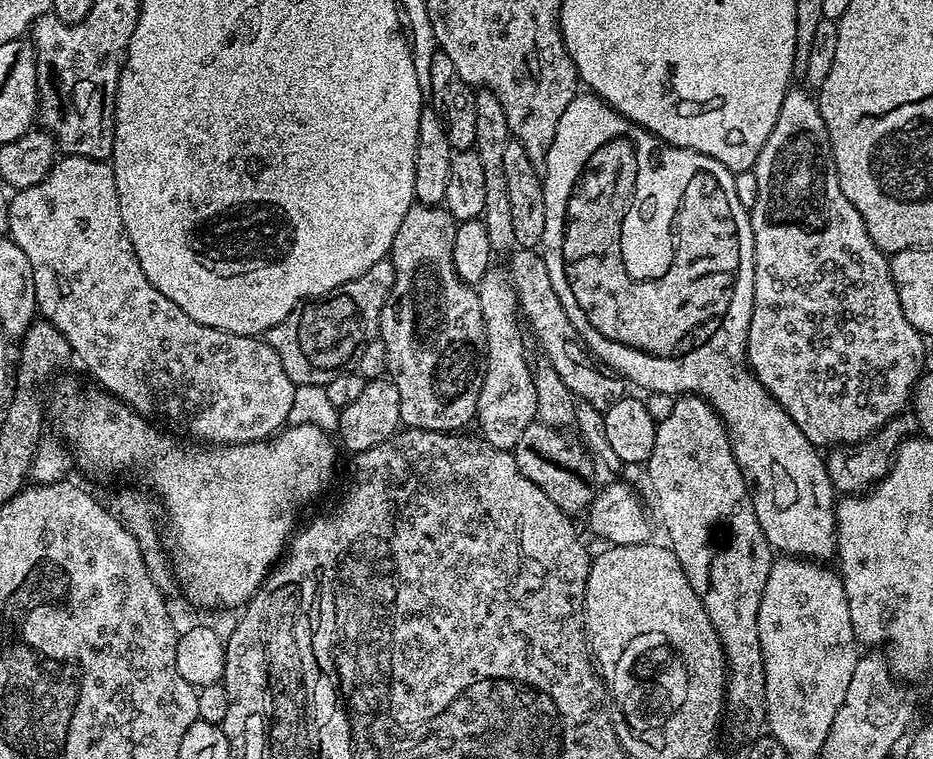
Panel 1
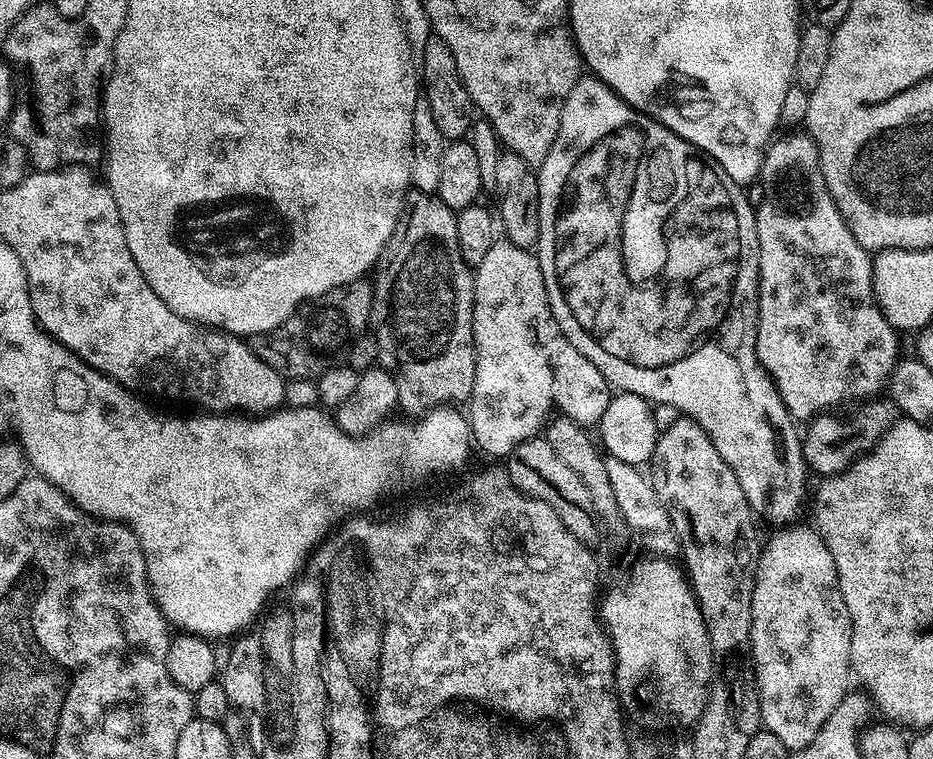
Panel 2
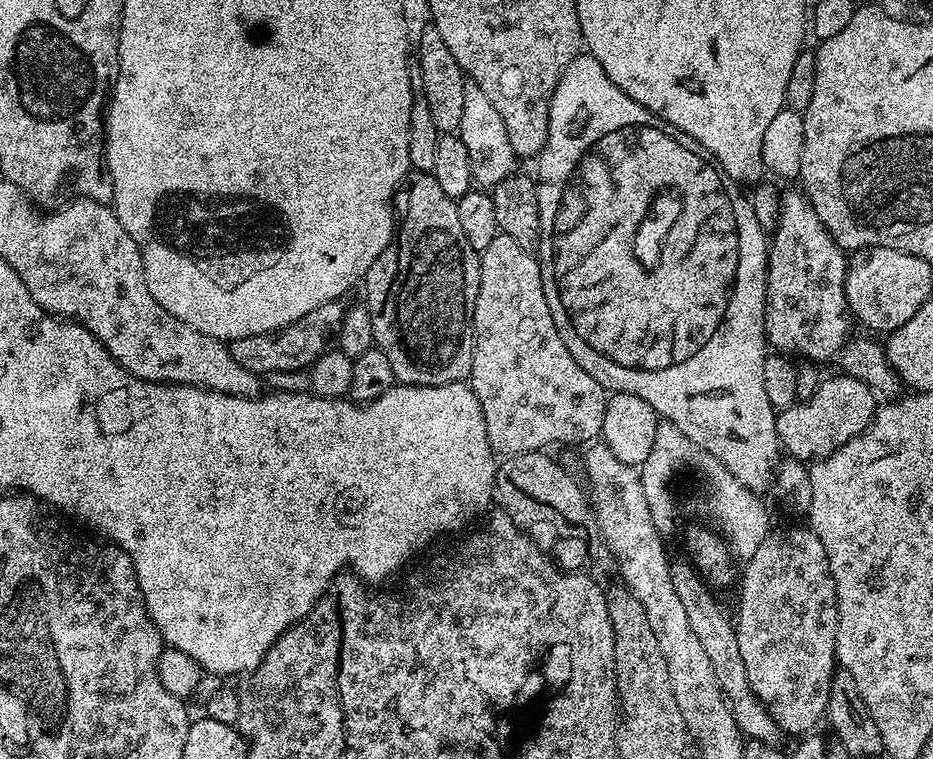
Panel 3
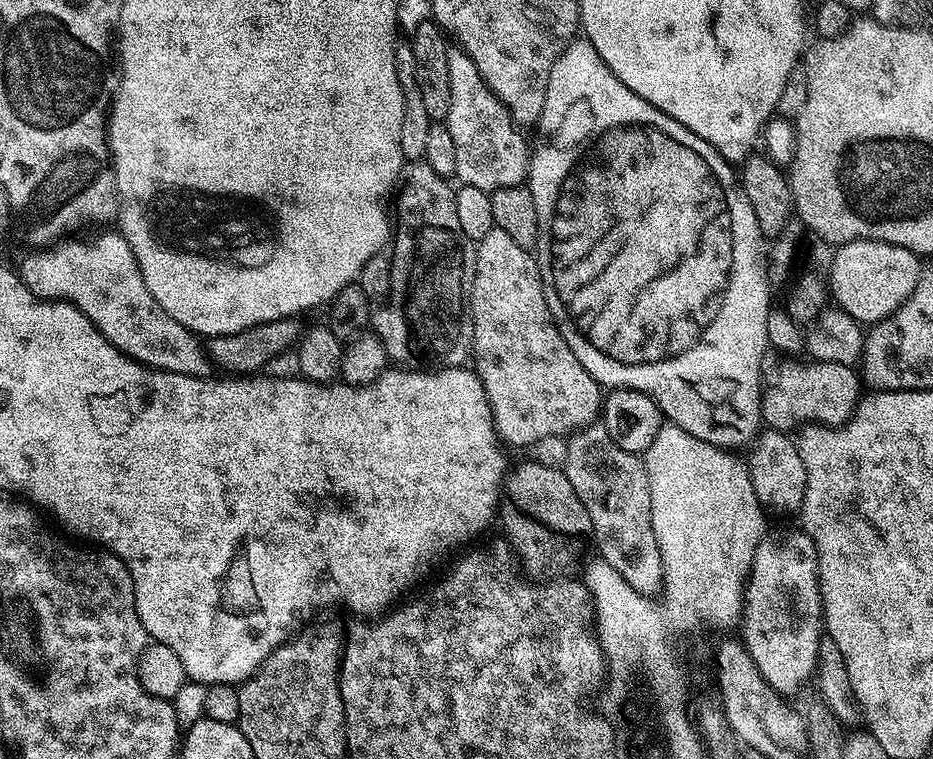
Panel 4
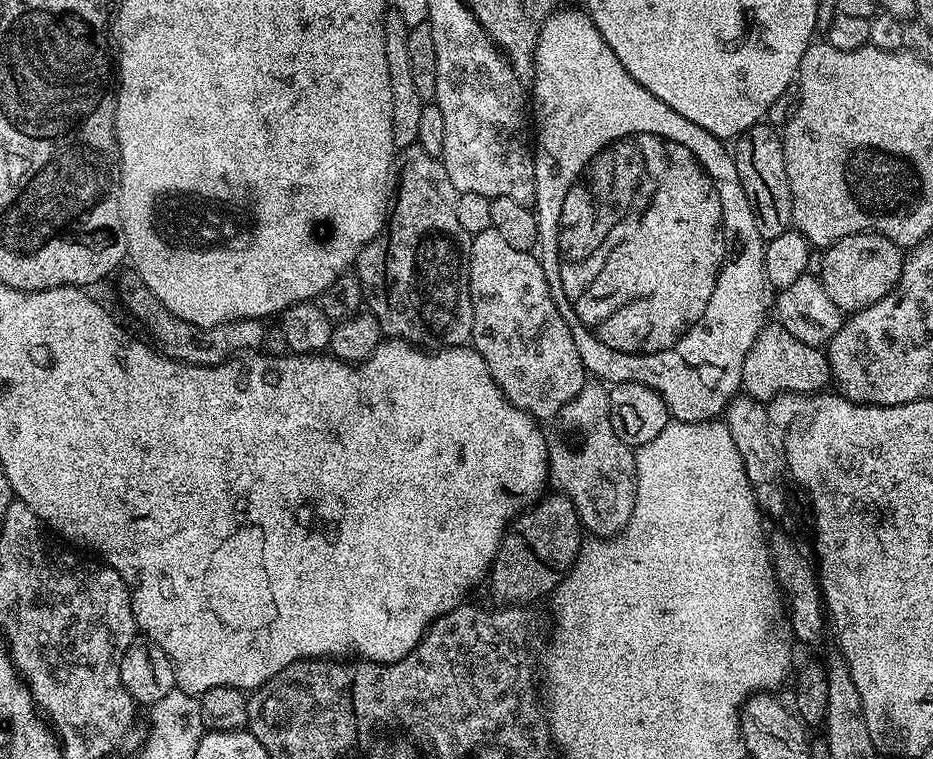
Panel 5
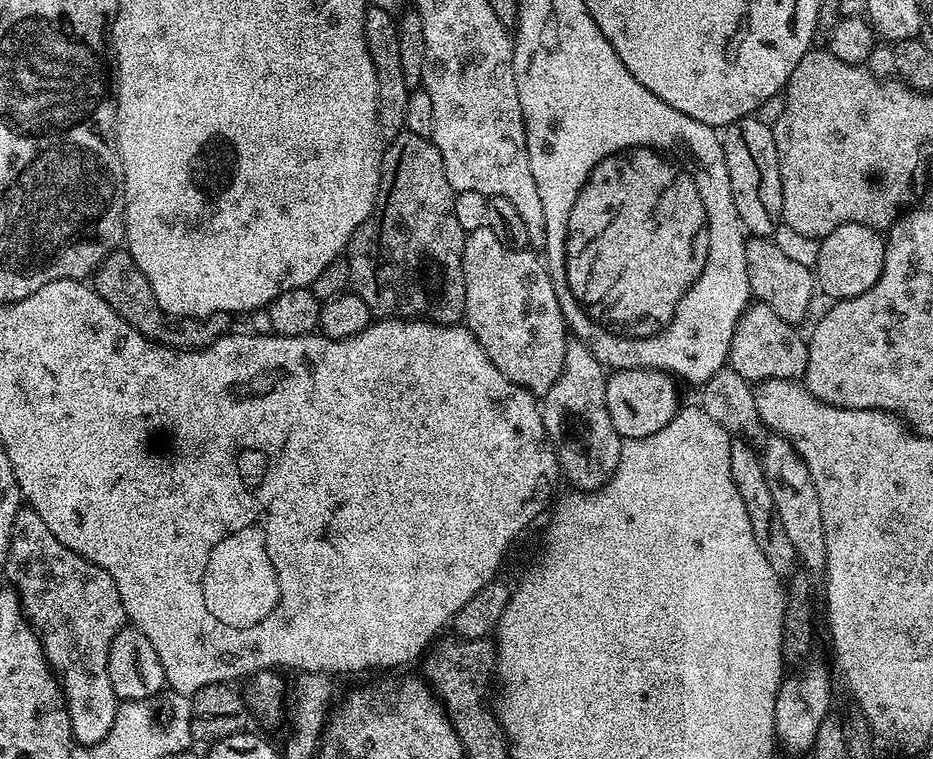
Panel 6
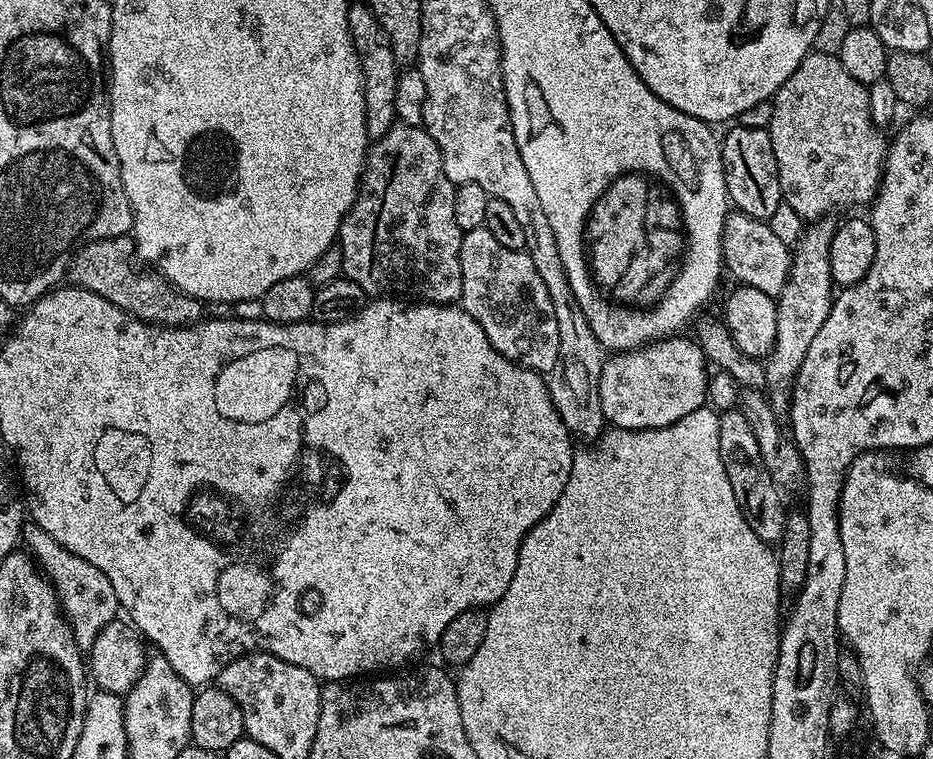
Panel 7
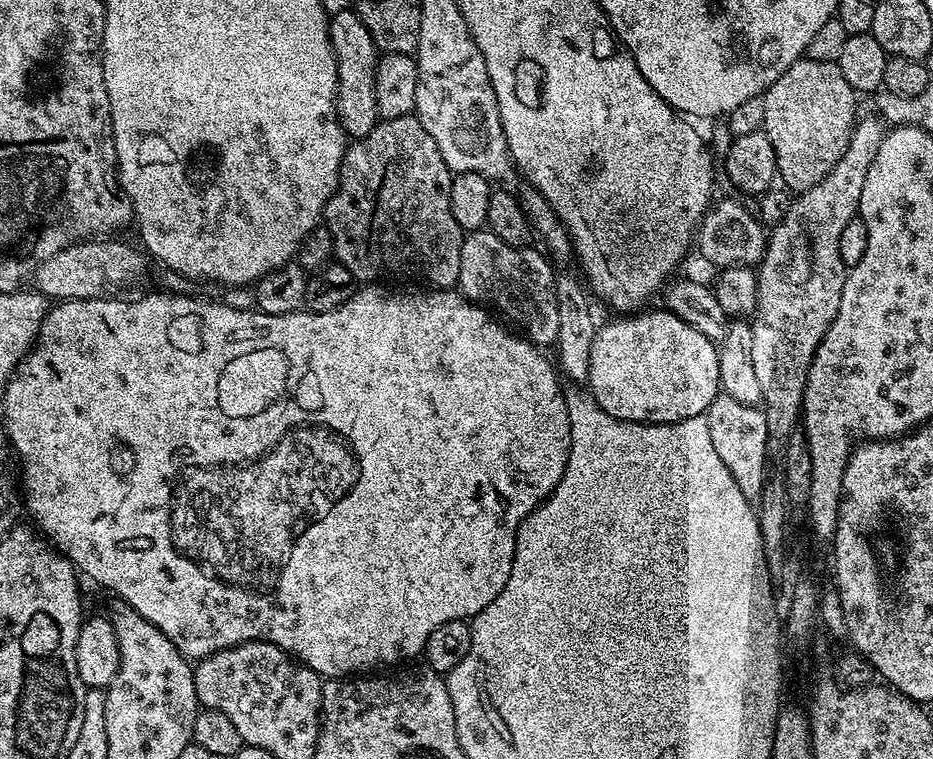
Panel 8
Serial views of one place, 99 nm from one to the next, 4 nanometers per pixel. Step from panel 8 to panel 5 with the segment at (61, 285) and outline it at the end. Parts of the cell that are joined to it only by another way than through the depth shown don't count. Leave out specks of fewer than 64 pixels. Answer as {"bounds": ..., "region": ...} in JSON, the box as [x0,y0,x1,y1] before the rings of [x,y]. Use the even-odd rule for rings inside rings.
{"bounds":[120,270,264,366],"region":[[[128,270],[120,280],[120,300],[148,327],[149,334],[153,336],[151,339],[170,360],[181,360],[183,364],[194,366],[218,366],[241,354],[252,354],[264,347],[264,320],[231,320],[205,328],[194,326],[194,322],[186,322],[170,314],[170,310],[166,310],[166,306],[162,306],[162,302],[154,298],[152,291],[134,270]]]}

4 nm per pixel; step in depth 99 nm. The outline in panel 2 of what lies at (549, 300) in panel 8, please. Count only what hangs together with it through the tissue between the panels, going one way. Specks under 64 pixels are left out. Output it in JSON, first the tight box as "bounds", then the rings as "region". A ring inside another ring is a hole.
{"bounds":[466,238,610,461],"region":[[[503,238],[497,239],[495,244],[482,254],[480,260],[475,261],[476,281],[474,282],[474,314],[472,315],[472,325],[470,326],[470,350],[472,351],[472,381],[466,393],[466,403],[468,413],[472,416],[472,425],[476,427],[476,441],[480,447],[481,457],[492,460],[507,461],[518,450],[523,448],[533,448],[543,445],[543,442],[551,434],[551,430],[556,427],[556,423],[572,423],[575,428],[592,434],[600,427],[602,410],[606,410],[606,402],[610,395],[604,384],[598,380],[594,370],[582,362],[582,358],[575,356],[562,342],[562,338],[554,330],[550,310],[546,306],[546,298],[542,290],[542,274],[536,261],[535,255],[526,250],[518,250],[518,246],[510,246],[510,242]]]}

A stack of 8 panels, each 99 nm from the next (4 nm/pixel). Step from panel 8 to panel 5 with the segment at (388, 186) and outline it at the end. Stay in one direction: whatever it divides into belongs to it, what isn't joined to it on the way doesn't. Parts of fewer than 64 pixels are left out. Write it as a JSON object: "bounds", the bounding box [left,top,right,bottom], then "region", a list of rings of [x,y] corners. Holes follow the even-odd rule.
{"bounds":[354,146,474,350],"region":[[[418,146],[403,149],[397,155],[394,165],[394,199],[390,204],[390,211],[386,221],[386,227],[380,235],[375,236],[367,246],[360,252],[354,265],[356,277],[360,279],[360,285],[364,291],[364,304],[367,311],[373,312],[380,323],[381,333],[385,337],[394,340],[405,340],[408,344],[417,345],[425,350],[439,350],[442,348],[459,348],[467,345],[472,338],[472,327],[474,326],[474,310],[472,309],[472,299],[468,289],[468,246],[470,237],[462,230],[462,225],[458,223],[458,206],[456,197],[458,193],[454,182],[450,182],[450,174],[446,174],[446,166],[443,159],[438,156],[426,154]]]}

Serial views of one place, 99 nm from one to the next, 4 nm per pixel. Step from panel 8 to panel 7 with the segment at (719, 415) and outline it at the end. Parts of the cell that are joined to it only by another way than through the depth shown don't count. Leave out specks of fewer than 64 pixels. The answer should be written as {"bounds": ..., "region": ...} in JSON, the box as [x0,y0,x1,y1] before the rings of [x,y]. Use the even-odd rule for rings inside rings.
{"bounds":[718,410,786,545],"region":[[[728,410],[720,416],[718,450],[722,454],[726,478],[730,478],[730,486],[734,489],[734,498],[738,498],[742,518],[746,518],[746,526],[750,526],[750,530],[754,530],[754,534],[758,534],[764,544],[775,545],[782,538],[786,507],[784,508],[783,502],[780,501],[781,489],[764,468],[754,430],[739,410]]]}

